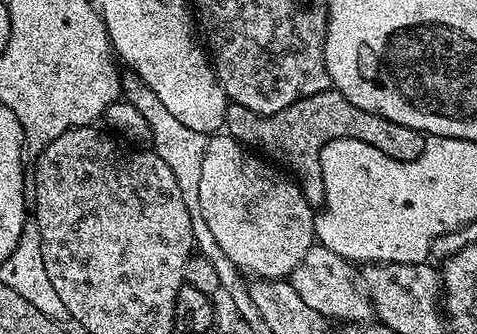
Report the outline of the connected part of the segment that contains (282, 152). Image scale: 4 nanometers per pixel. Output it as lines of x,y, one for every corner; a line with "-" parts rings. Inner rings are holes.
336,90
300,98
300,102
292,102
292,106
284,106
284,110
276,110
276,114
271,116
256,114
248,110
248,106
227,103
224,132
225,135
231,136
255,153
269,158
275,165
285,169
298,181
298,188
315,210
321,209
324,203
322,151
324,146
328,146
328,142
333,140
368,142
368,146
376,146
376,150
388,154
393,160
420,158
427,142
427,137
421,132
412,130
412,126
400,126
400,122
392,122
368,110
360,110
360,106
352,106
352,102
348,102
348,98
344,98
344,94

